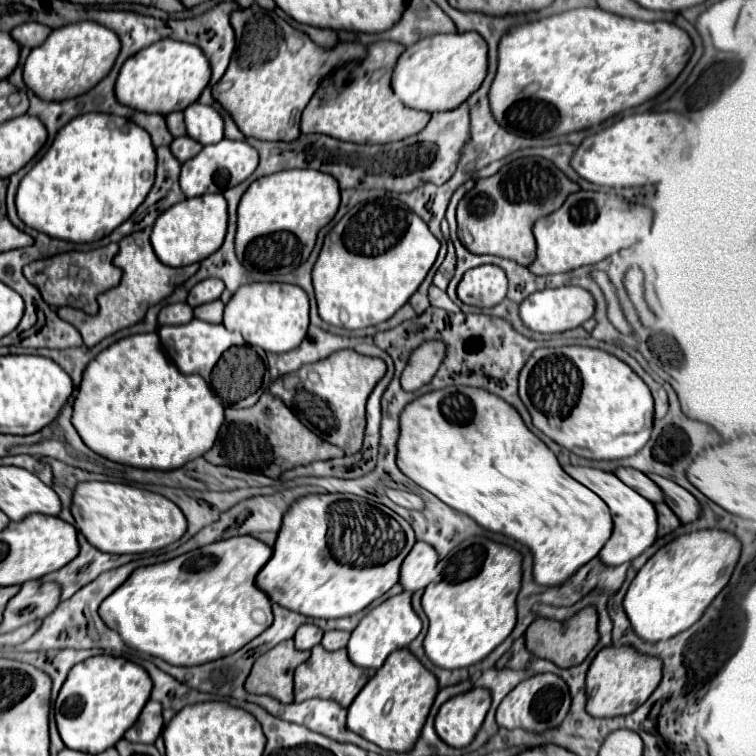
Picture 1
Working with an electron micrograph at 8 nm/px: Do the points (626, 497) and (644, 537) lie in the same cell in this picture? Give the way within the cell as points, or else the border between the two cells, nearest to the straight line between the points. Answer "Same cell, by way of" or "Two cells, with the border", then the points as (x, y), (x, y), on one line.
Same cell, by way of (646, 536)

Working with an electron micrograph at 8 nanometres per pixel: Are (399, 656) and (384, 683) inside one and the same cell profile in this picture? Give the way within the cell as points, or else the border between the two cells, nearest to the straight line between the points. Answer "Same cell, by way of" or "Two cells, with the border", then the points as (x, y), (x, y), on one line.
Same cell, by way of (393, 682)

